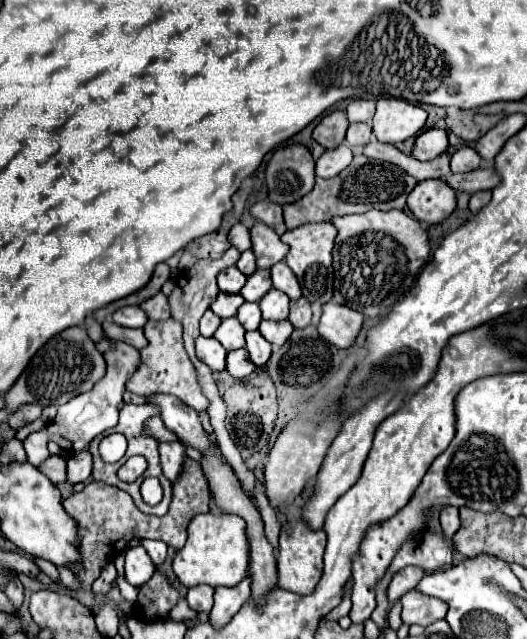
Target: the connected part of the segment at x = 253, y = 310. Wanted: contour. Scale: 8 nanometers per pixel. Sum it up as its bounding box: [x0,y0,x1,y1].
[237,303,261,331]

